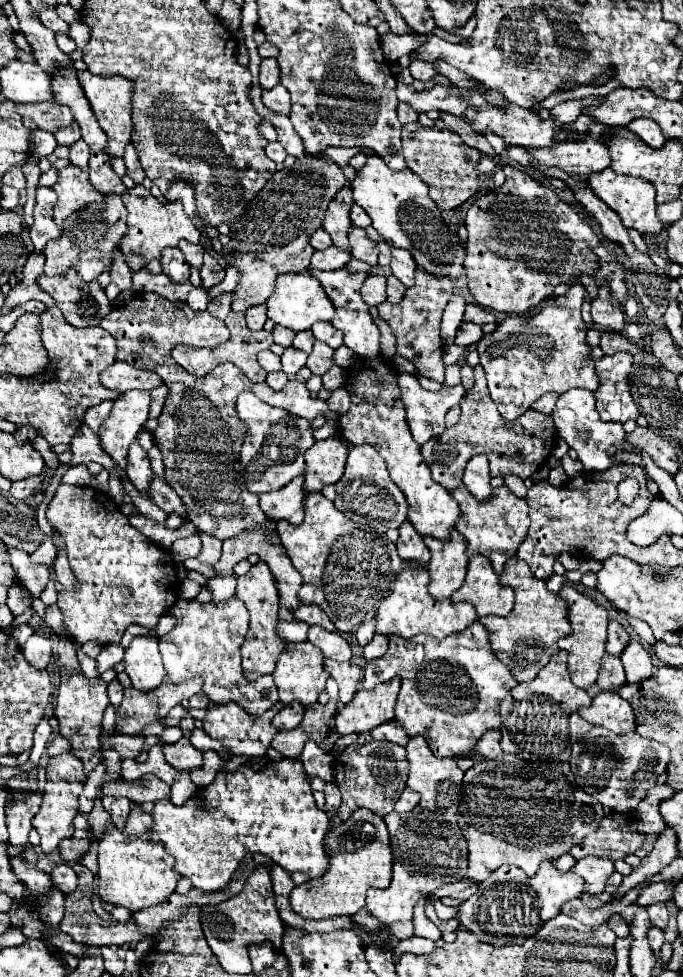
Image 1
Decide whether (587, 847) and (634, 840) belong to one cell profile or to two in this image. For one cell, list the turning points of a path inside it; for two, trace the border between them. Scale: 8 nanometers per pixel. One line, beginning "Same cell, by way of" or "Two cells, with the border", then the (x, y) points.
Same cell, by way of (596, 842), (627, 843)

